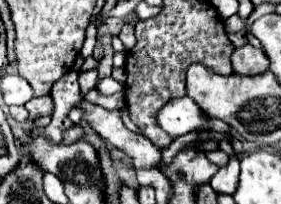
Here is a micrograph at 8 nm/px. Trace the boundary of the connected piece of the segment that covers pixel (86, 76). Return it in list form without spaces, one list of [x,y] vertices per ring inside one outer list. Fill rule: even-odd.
[[[90,69],[90,71],[82,71],[82,73],[78,75],[78,83],[80,83],[82,95],[84,95],[88,89],[92,89],[92,87],[96,85],[96,79],[98,79],[98,73],[96,73],[96,69]]]

